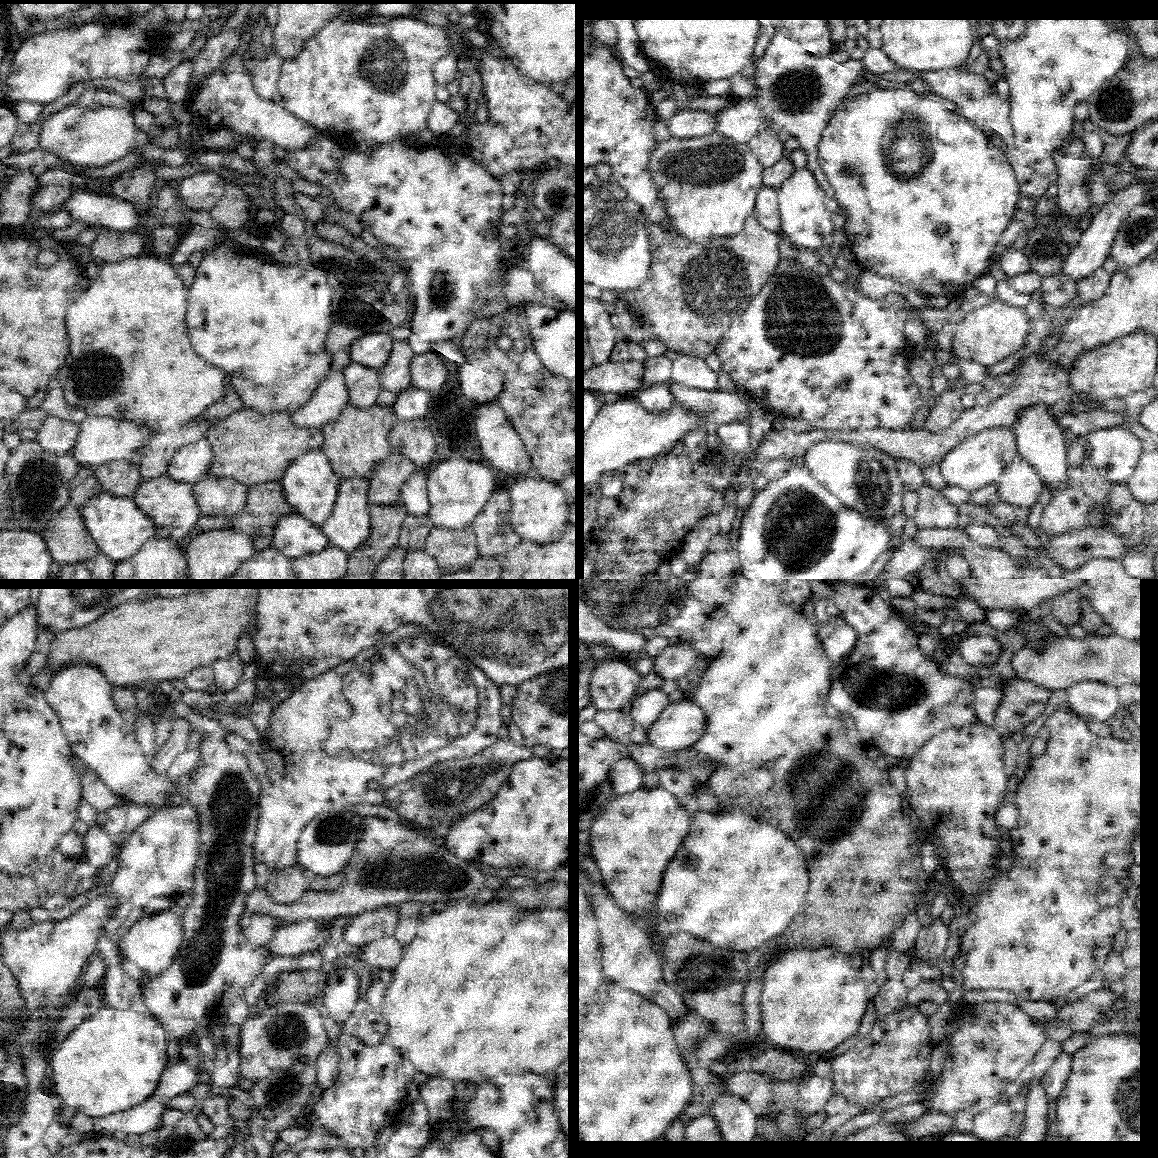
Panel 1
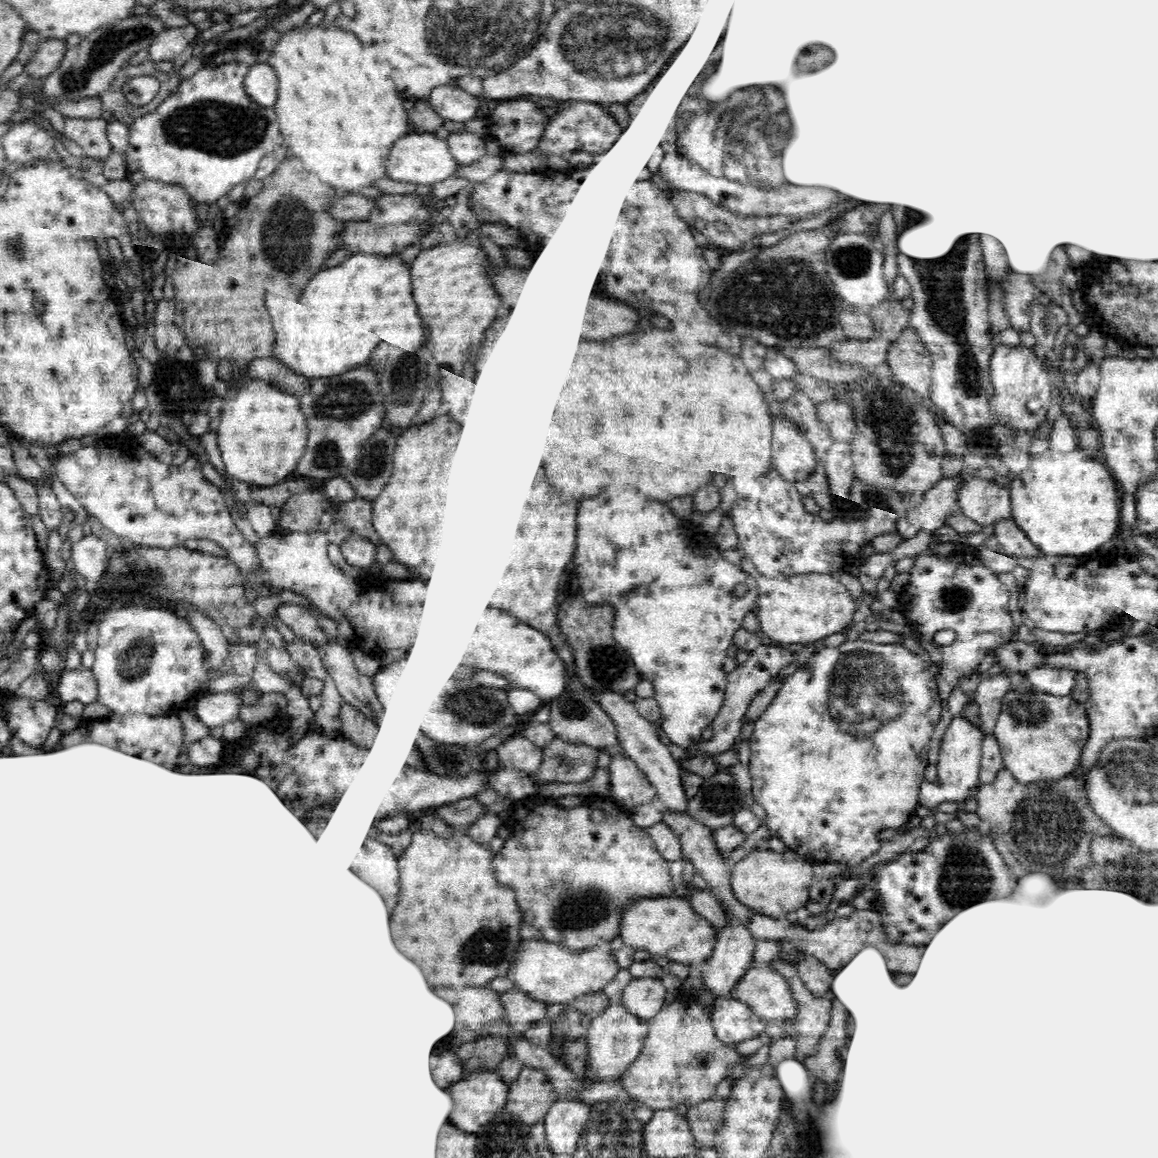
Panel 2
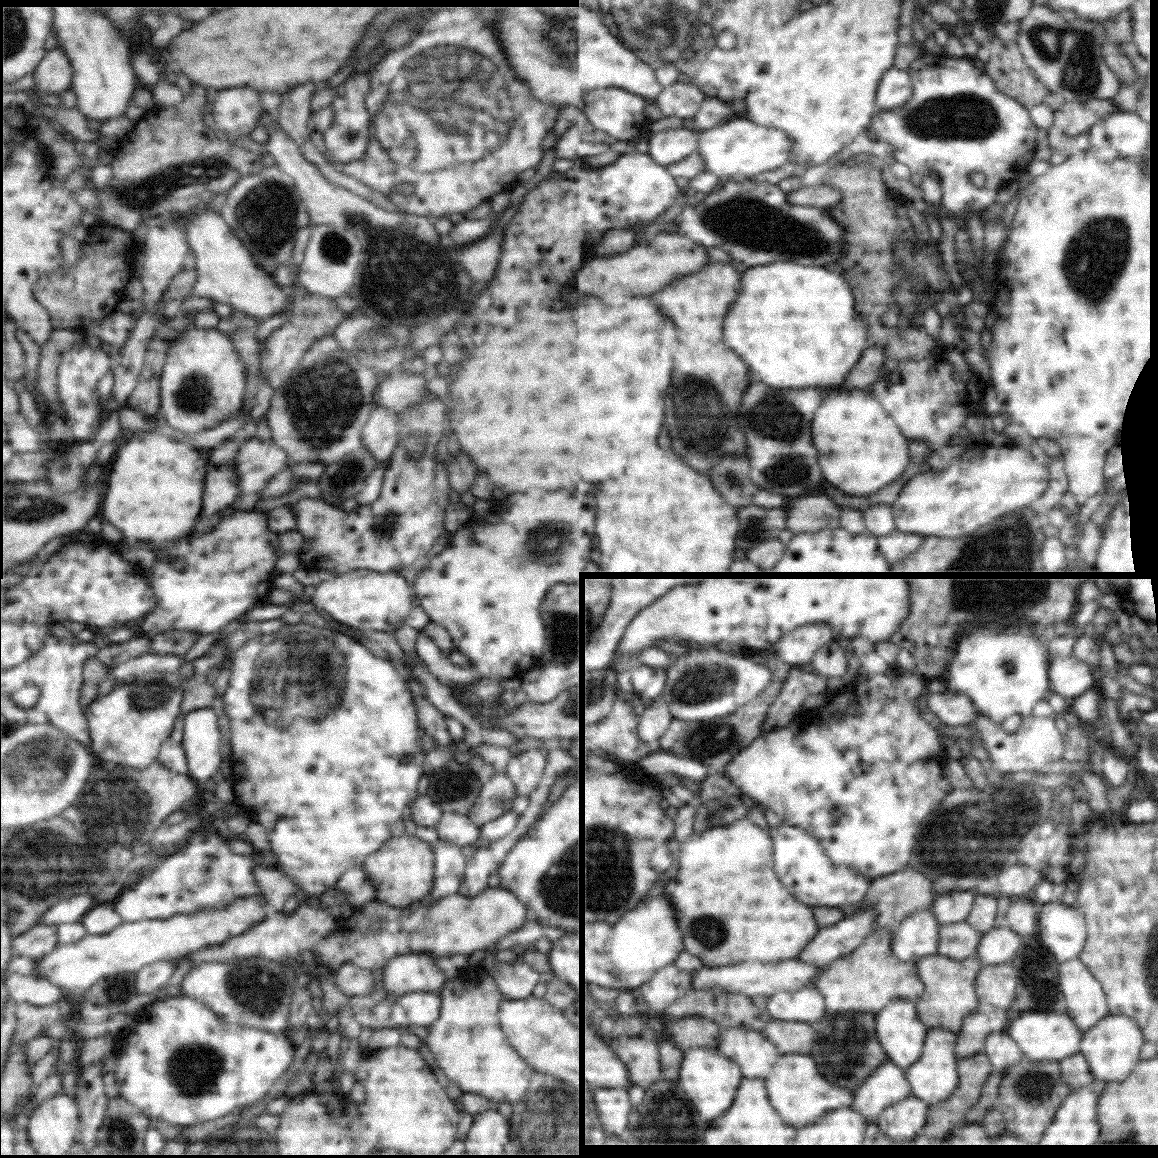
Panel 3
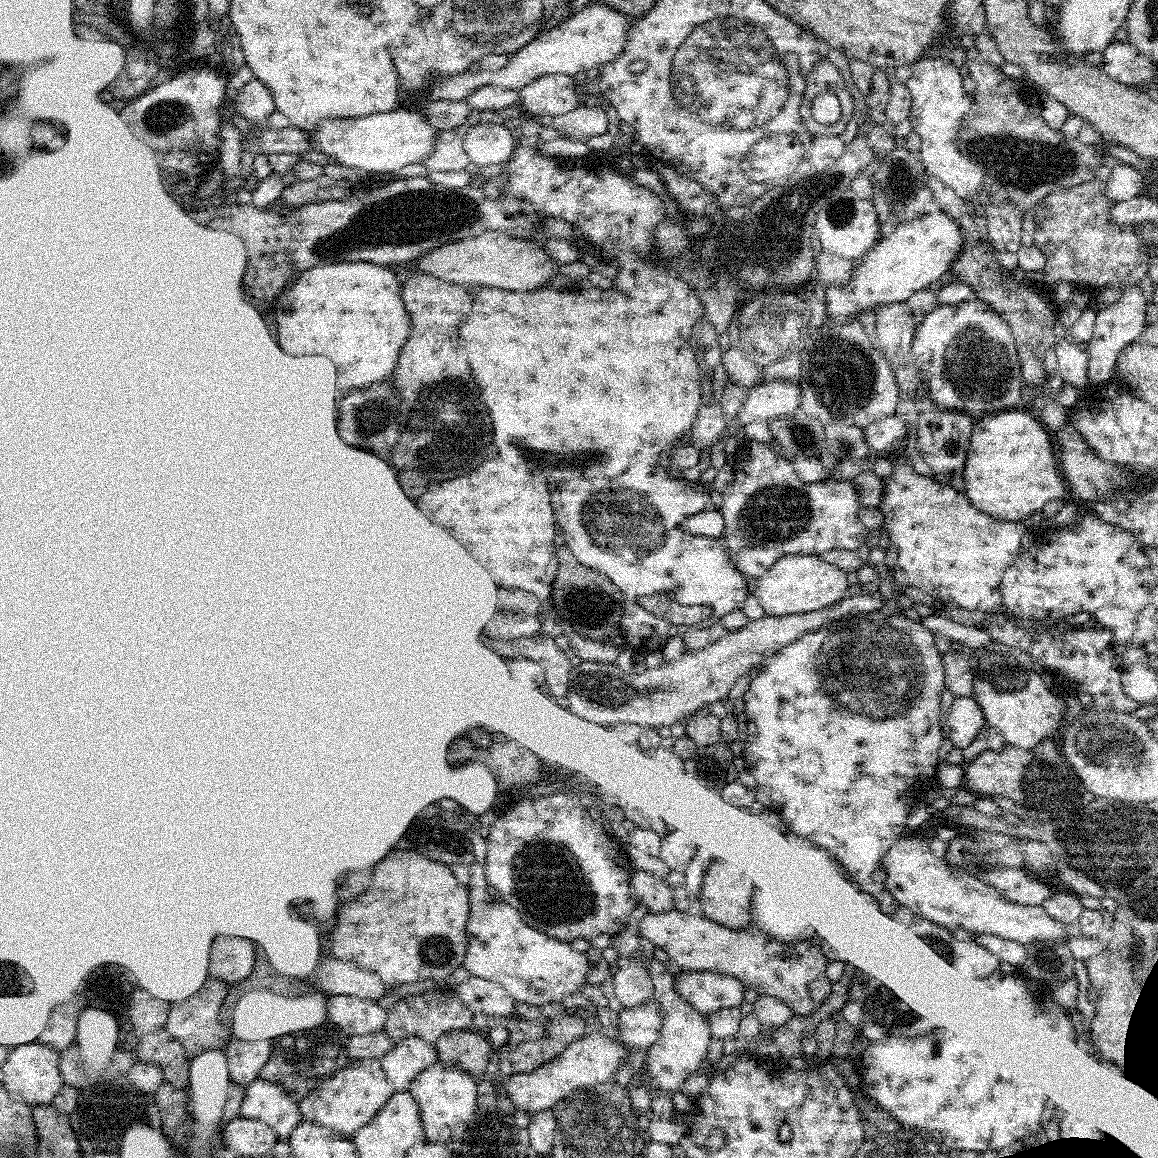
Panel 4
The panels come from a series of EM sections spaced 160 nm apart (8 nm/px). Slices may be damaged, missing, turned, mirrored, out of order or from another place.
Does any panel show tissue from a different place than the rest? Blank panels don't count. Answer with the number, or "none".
none

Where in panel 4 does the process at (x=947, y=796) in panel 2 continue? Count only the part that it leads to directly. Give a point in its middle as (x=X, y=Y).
(x=965, y=720)

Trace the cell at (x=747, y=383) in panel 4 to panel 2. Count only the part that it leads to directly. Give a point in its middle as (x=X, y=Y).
(x=836, y=416)

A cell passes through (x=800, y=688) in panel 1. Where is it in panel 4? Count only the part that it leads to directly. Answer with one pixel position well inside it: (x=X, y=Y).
(x=319, y=59)

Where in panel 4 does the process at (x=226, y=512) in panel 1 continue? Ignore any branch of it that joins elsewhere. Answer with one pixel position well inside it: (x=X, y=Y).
(x=373, y=1046)

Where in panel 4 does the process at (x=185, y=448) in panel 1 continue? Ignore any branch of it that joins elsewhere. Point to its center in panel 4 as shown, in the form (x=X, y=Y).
(x=356, y=1017)

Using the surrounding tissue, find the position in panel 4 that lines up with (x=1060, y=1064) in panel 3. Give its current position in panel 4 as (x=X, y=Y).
(x=90, y=1098)

